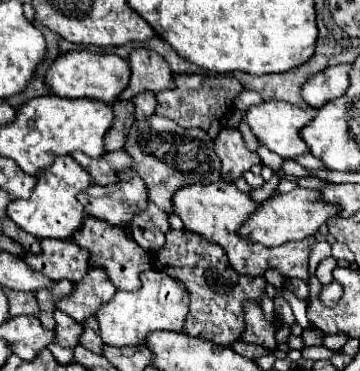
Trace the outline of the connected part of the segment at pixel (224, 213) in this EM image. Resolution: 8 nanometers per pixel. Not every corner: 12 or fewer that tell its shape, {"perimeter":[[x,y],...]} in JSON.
{"perimeter":[[234,184],[172,196],[184,228],[218,244],[238,274],[308,280],[314,238],[278,248],[236,230],[258,204]]}

